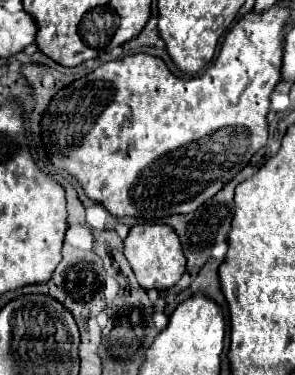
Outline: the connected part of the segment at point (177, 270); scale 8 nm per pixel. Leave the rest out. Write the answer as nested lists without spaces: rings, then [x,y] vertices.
[[[135,225],[129,229],[129,235],[125,239],[125,249],[123,249],[137,283],[143,289],[169,289],[173,287],[181,275],[185,273],[185,255],[181,251],[179,237],[169,225]]]

